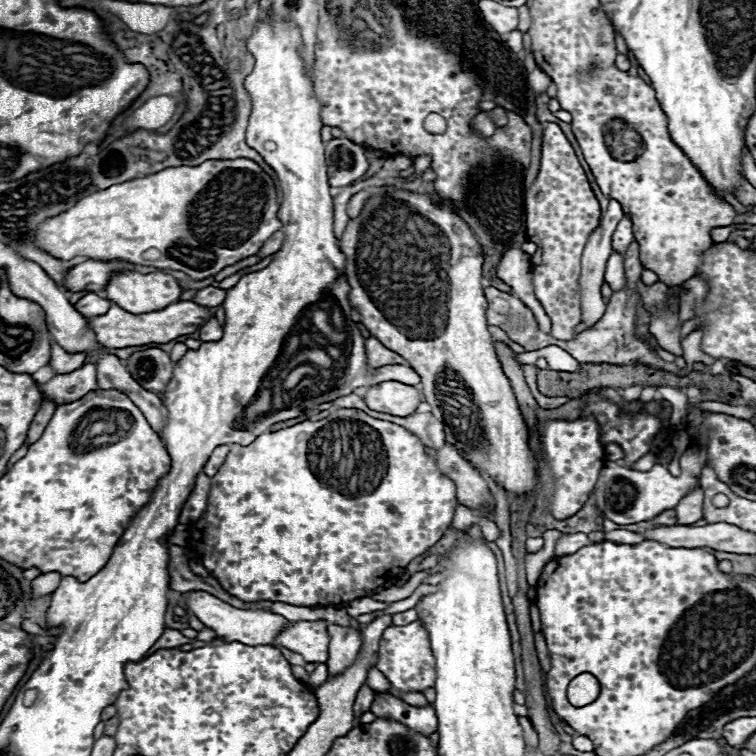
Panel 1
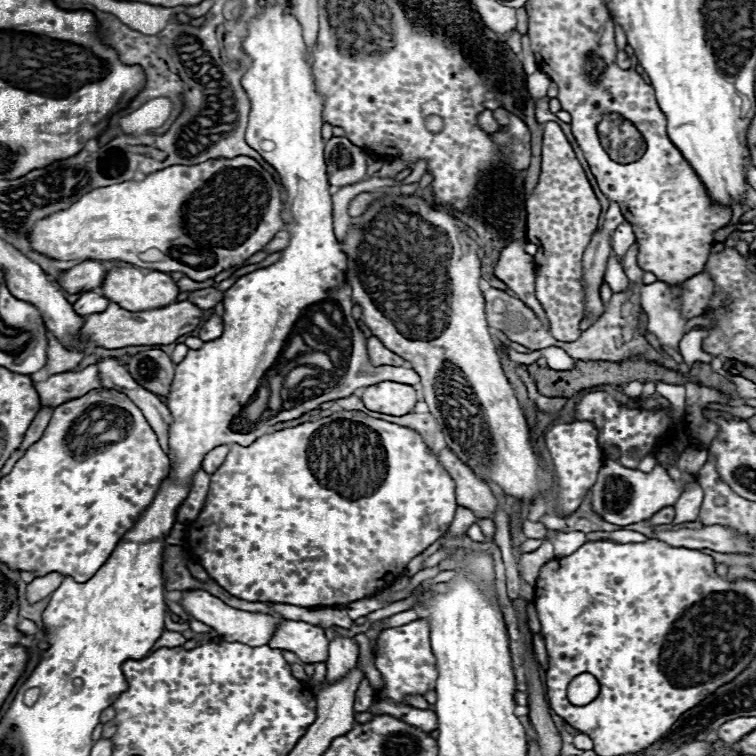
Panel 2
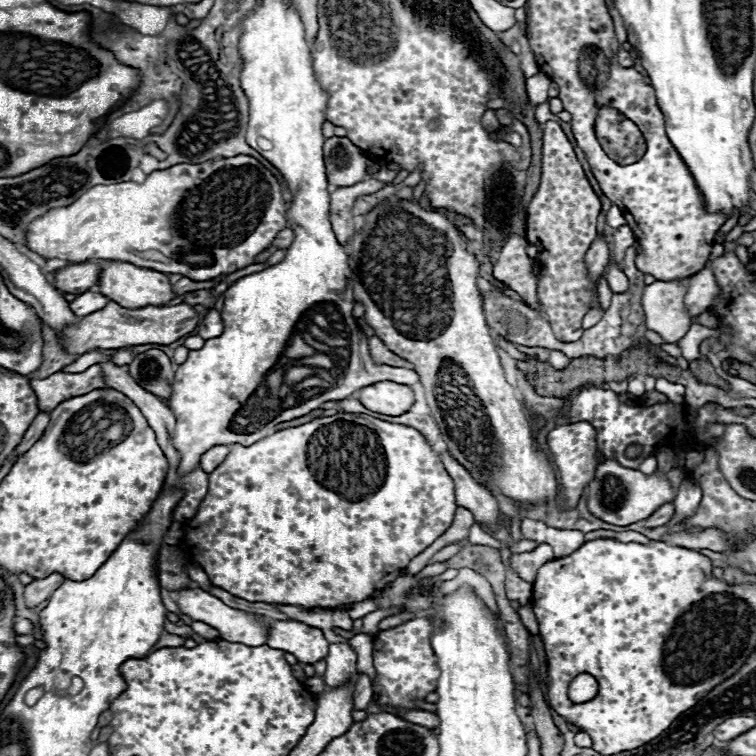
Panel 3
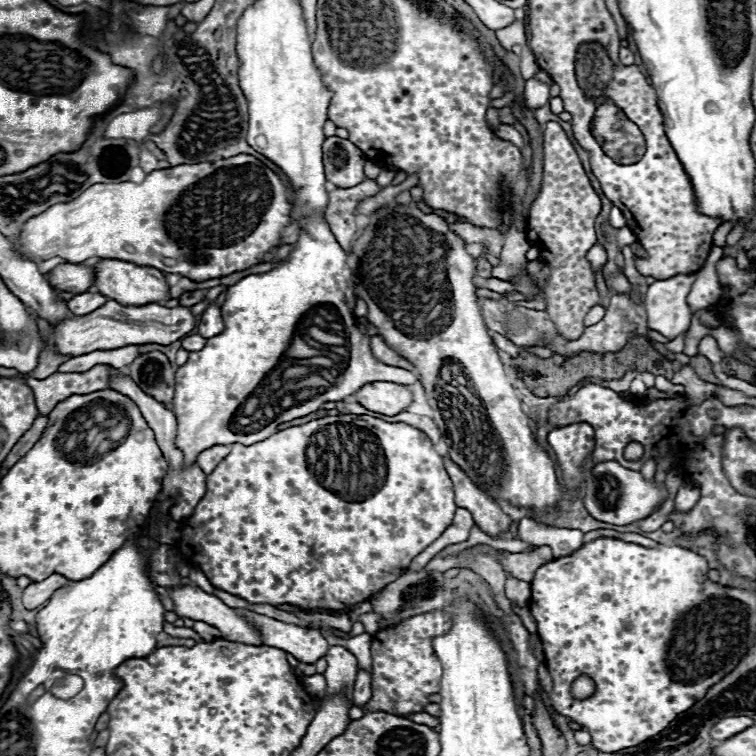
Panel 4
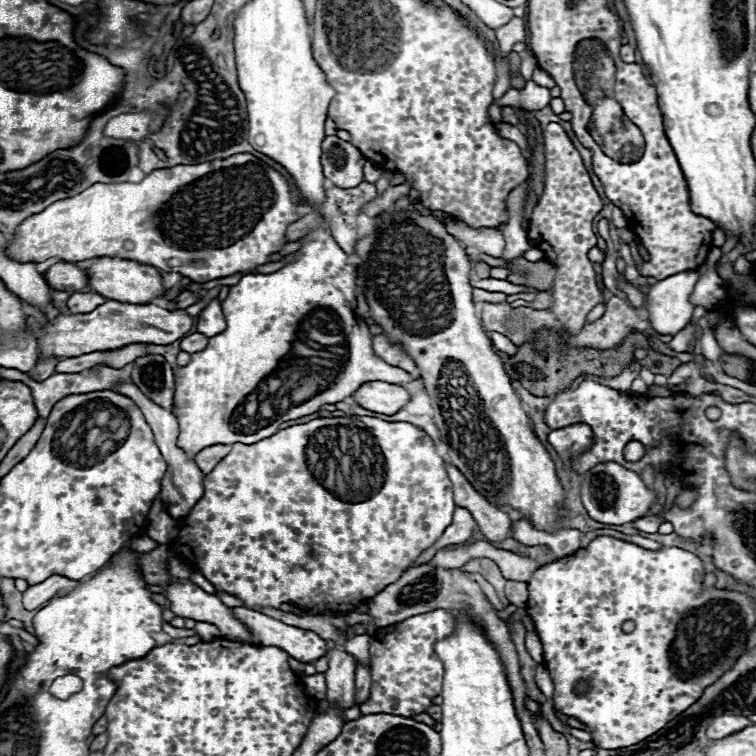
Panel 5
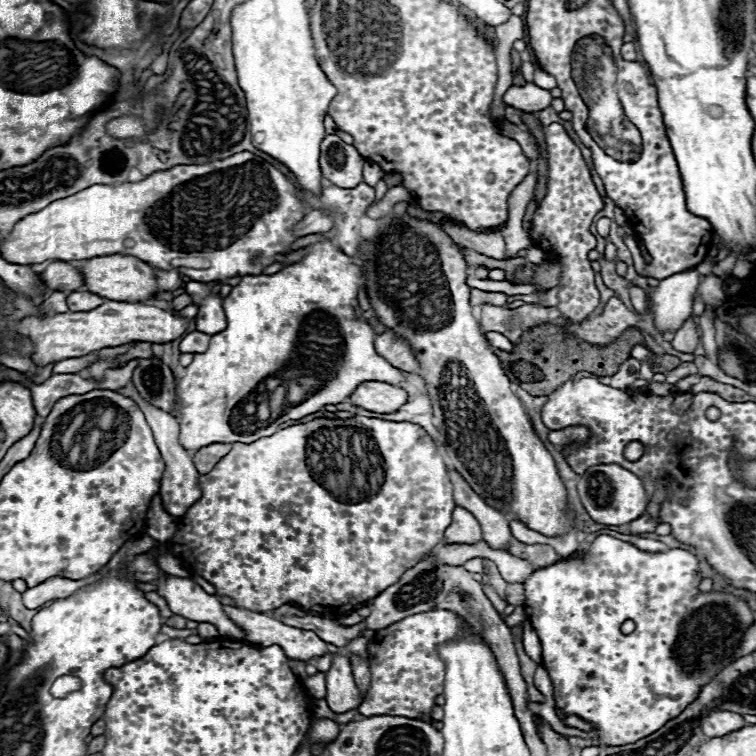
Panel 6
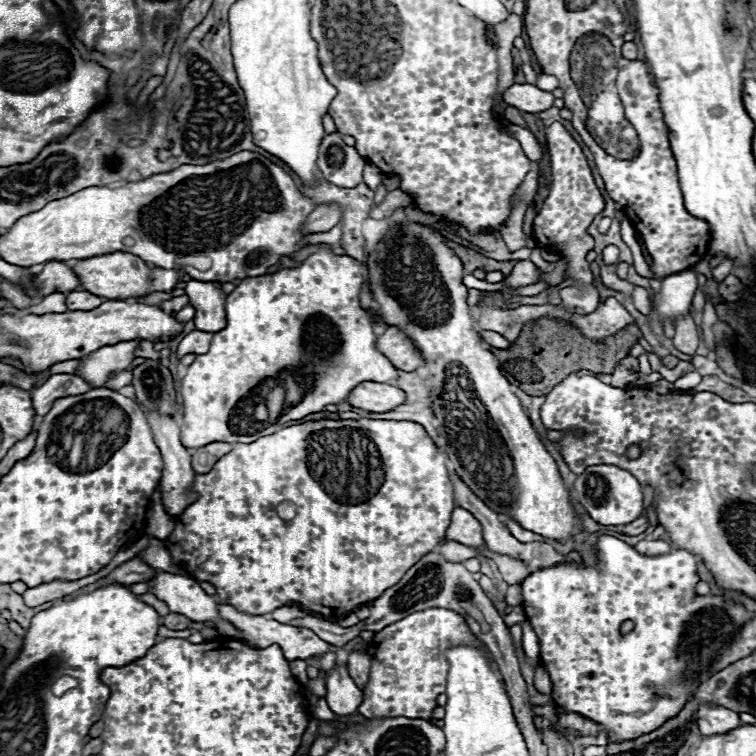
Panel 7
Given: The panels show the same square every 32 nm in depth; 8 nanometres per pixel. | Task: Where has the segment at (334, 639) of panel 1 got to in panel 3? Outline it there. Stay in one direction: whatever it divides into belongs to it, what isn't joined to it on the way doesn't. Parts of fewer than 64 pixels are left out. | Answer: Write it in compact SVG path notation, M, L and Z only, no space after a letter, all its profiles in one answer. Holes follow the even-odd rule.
M330 644L330 652L326 656L326 686L338 688L350 682L356 676L356 654L348 644Z

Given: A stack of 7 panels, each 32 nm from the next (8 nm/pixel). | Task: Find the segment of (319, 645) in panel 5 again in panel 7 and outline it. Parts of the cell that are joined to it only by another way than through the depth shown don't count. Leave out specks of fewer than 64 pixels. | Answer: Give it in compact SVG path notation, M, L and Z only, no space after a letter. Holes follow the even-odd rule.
M218 604L218 614L224 618L224 620L228 620L228 622L232 622L234 626L236 626L236 630L240 632L240 636L242 636L242 640L246 642L246 644L252 644L254 648L266 648L268 644L278 644L280 648L282 648L282 652L284 652L284 656L292 662L292 660L306 660L308 656L320 656L320 654L324 654L328 648L330 648L330 644L328 642L324 642L324 640L320 640L312 630L308 630L308 628L300 628L300 626L290 626L290 624L280 624L280 622L276 622L276 620L272 620L272 618L266 618L266 616L248 616L248 614L242 614L242 612L236 612L232 606L228 606L228 604Z

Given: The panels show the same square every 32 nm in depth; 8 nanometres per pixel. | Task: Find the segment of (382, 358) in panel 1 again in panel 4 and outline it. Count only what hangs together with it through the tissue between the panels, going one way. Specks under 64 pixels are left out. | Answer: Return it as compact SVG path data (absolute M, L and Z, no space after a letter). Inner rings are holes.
M372 336L370 346L372 346L372 354L374 354L380 362L386 362L386 364L392 364L392 366L400 366L402 360L404 360L396 350L392 350L392 348L384 342L382 336Z

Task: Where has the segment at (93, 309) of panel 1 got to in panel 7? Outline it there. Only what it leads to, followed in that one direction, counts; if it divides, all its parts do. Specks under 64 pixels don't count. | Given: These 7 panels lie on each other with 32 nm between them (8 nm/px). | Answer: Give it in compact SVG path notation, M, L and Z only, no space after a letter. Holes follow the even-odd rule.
M72 290L70 294L66 294L68 310L72 310L72 308L96 308L96 304L102 304L100 296L94 296L86 290Z

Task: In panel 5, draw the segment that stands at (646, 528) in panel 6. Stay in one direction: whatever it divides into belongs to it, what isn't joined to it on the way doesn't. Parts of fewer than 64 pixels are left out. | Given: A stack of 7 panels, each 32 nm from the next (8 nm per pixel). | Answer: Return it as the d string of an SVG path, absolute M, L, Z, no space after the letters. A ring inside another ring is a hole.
M648 514L648 516L644 516L644 518L638 518L632 526L634 526L638 532L650 532L650 534L654 534L662 522L664 522L664 518L662 518L660 514L658 514L658 516Z

